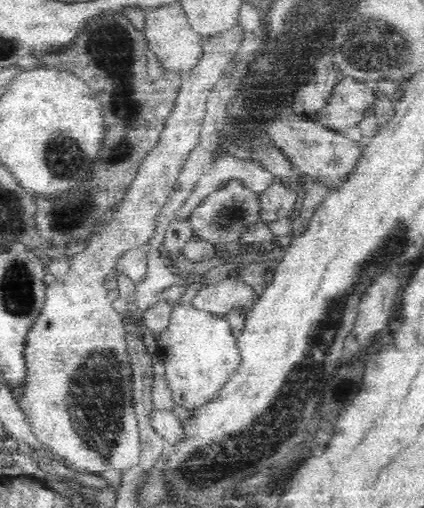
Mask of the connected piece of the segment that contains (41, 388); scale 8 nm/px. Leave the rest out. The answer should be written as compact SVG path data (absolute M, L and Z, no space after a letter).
M236 21L234 27L203 39L201 37L201 57L190 69L190 74L183 79L174 109L168 116L164 131L154 149L144 158L136 177L123 197L123 201L103 232L94 236L91 243L81 253L70 259L70 271L64 276L55 278L47 285L44 307L30 328L25 347L27 361L27 380L24 393L16 400L28 419L38 441L49 447L54 455L64 461L74 471L90 474L101 474L108 469L124 469L139 465L140 434L135 408L133 407L132 370L126 348L126 330L120 314L112 308L112 300L108 299L108 290L104 286L104 278L114 271L118 259L125 251L149 243L154 235L155 218L168 203L170 194L176 191L178 177L190 152L199 144L200 130L204 119L206 99L210 89L224 75L228 63L236 57L238 49L244 41L242 23Z

